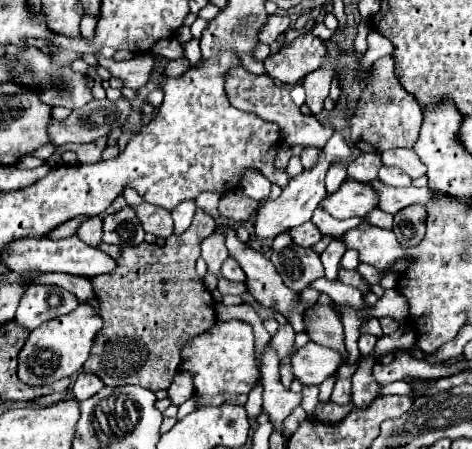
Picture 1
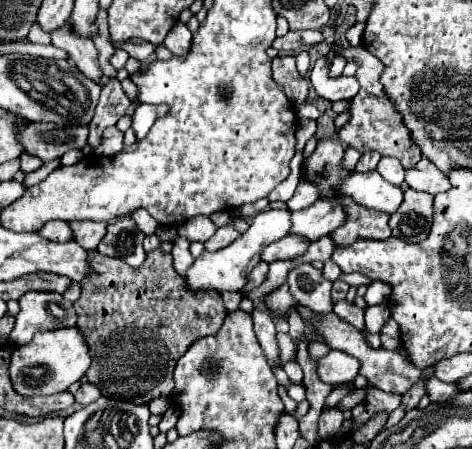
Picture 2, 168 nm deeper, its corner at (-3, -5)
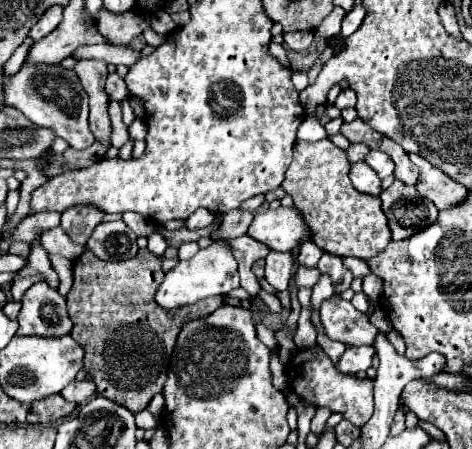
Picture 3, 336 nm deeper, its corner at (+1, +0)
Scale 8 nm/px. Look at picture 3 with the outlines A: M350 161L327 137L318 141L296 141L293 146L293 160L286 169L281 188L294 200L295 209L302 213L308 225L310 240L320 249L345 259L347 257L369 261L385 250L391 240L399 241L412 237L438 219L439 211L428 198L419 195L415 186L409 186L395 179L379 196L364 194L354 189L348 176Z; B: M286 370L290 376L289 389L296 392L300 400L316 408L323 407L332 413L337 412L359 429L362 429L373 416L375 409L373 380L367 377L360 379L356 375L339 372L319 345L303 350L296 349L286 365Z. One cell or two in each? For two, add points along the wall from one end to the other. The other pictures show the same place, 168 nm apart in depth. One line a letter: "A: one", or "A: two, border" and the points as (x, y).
A: two, border (379, 196), (381, 209), (386, 218), (392, 239)
B: one

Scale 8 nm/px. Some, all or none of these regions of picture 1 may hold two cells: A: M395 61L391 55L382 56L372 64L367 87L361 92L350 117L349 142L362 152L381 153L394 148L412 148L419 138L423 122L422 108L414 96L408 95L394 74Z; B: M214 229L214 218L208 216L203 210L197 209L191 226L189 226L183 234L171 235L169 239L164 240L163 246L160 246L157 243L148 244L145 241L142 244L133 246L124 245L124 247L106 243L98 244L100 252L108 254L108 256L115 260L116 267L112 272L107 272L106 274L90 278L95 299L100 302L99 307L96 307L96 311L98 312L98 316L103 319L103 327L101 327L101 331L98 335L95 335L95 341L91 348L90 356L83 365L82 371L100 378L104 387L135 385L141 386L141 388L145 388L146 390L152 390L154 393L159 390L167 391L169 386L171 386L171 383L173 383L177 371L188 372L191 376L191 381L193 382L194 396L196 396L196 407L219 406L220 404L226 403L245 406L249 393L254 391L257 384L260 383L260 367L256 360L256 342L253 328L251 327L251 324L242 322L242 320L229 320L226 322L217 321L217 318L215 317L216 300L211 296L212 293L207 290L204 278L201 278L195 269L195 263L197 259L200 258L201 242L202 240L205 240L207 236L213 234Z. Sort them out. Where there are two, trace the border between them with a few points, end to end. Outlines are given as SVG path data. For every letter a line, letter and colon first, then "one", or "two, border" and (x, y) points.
A: one
B: two, border (217, 322), (191, 337), (181, 347), (180, 360), (177, 366), (178, 370)

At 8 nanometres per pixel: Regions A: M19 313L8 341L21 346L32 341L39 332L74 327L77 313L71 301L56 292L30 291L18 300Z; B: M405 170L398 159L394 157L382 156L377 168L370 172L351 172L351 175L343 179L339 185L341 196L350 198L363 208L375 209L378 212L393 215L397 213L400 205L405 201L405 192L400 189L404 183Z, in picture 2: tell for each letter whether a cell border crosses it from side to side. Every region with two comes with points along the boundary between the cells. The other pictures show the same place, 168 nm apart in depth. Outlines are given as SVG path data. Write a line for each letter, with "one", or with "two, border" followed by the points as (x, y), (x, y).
A: one
B: two, border (375, 169), (385, 180), (399, 187)

